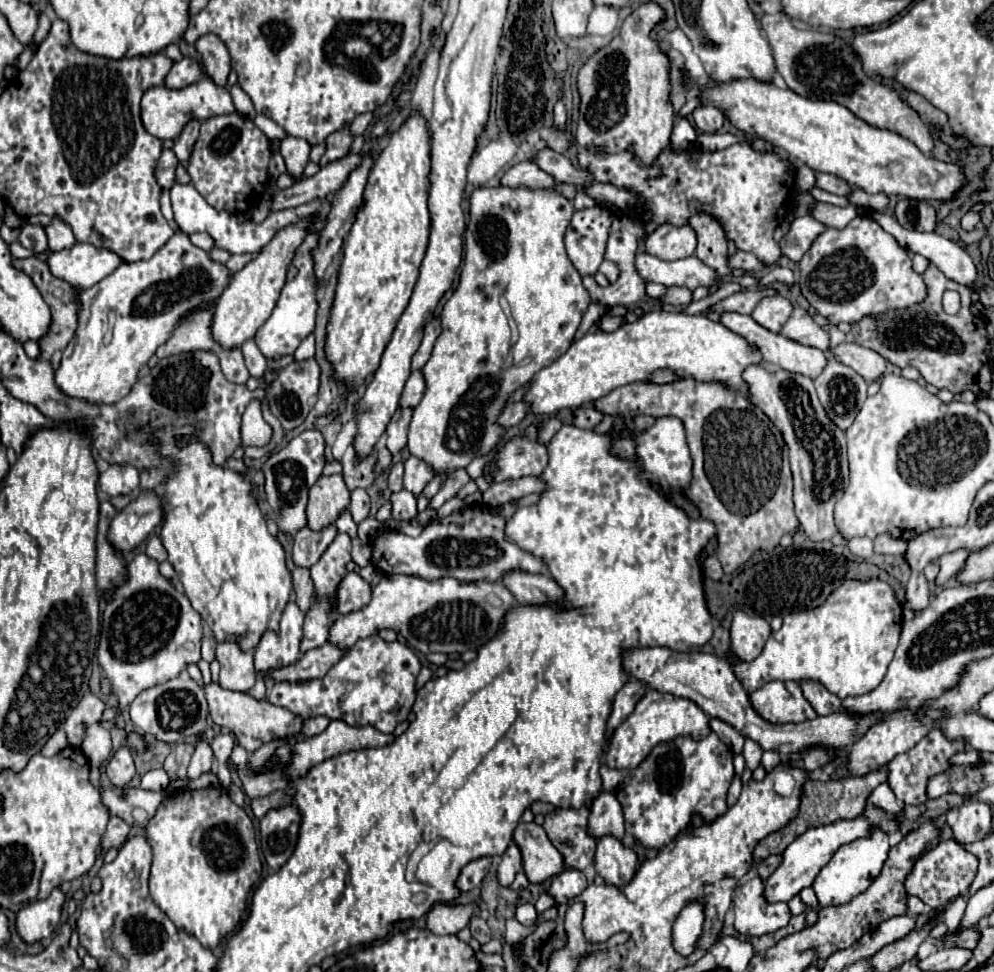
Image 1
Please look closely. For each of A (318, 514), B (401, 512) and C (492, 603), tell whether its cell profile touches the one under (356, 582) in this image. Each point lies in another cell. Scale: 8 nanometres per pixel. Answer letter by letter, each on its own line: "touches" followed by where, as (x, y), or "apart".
A: apart
B: apart
C: touches (359, 608)

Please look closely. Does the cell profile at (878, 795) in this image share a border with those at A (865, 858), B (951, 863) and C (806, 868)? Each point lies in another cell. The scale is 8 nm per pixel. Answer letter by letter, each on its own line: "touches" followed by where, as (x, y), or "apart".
A: apart
B: apart
C: touches (883, 808)

